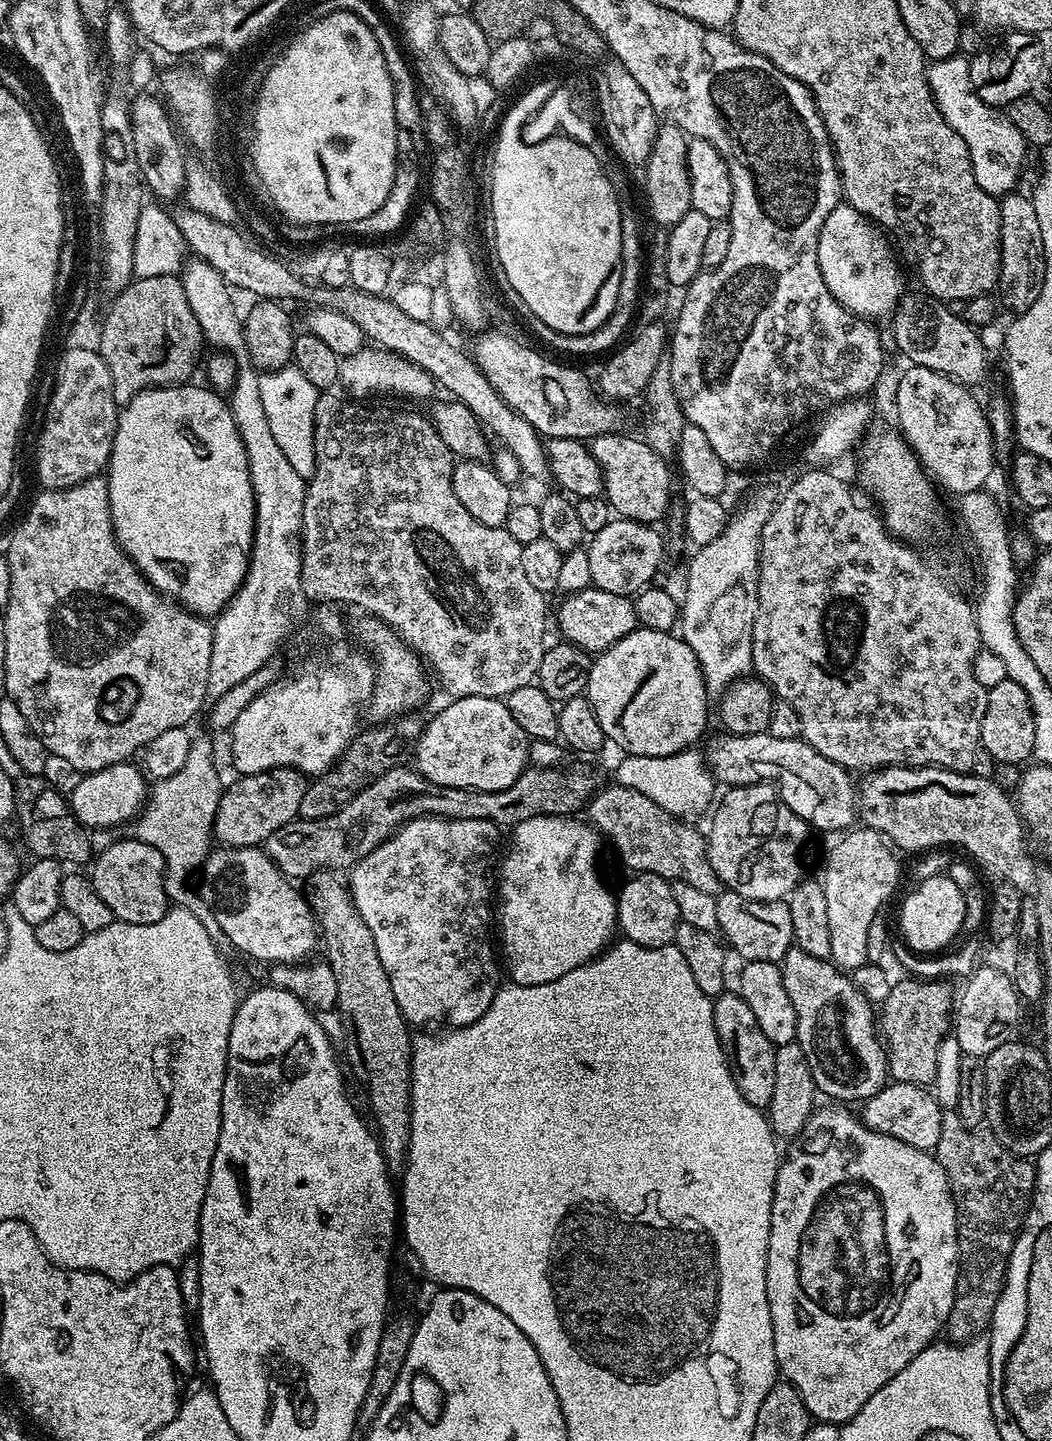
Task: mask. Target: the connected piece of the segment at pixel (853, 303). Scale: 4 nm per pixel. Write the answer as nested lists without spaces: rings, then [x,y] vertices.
[[[841,202],[834,210],[830,210],[818,234],[818,266],[822,270],[822,278],[830,294],[834,294],[834,298],[838,298],[838,302],[848,311],[855,312],[869,322],[880,322],[883,316],[891,317],[906,295],[904,276],[900,273],[901,261],[890,240],[888,245],[887,239],[889,240],[889,237],[873,221],[851,208],[846,202]]]

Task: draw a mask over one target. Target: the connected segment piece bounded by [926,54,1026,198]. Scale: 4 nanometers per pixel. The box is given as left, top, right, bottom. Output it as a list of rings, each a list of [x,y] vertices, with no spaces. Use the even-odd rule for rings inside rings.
[[[957,54],[945,60],[933,60],[927,65],[928,85],[938,110],[946,118],[946,122],[958,134],[962,134],[962,142],[966,142],[966,150],[970,150],[970,162],[974,170],[974,178],[978,178],[978,186],[986,190],[986,194],[1003,198],[1013,191],[1012,188],[1020,180],[1020,171],[1024,168],[1024,151],[1026,145],[1022,134],[1014,127],[1014,122],[999,108],[991,108],[982,98],[978,98],[976,88],[972,84],[969,57]]]

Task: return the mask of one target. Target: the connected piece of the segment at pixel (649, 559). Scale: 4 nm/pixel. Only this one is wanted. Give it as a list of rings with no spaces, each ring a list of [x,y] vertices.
[[[612,518],[602,530],[591,535],[586,554],[593,587],[623,596],[634,596],[641,588],[649,587],[664,560],[664,540],[656,530],[653,525],[636,520]]]

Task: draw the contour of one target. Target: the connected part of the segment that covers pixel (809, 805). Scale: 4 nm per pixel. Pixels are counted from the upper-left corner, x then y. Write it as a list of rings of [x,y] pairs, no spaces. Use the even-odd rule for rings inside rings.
[[[769,732],[762,734],[746,734],[745,736],[733,736],[731,734],[721,735],[721,740],[712,744],[712,753],[706,756],[706,763],[712,769],[712,775],[717,781],[720,780],[724,786],[737,788],[747,784],[759,784],[761,782],[772,785],[779,792],[781,798],[813,829],[820,832],[843,833],[851,829],[858,820],[858,788],[850,777],[849,769],[840,764],[830,762],[814,746],[810,746],[803,738],[774,738]]]

